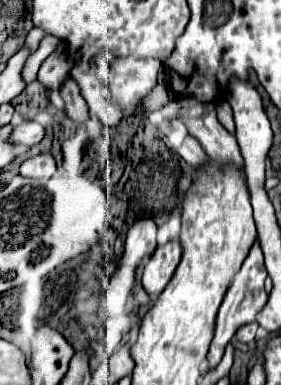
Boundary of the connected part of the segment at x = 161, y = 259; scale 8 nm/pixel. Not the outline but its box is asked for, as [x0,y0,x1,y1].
[143,241,181,295]

